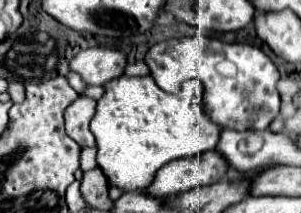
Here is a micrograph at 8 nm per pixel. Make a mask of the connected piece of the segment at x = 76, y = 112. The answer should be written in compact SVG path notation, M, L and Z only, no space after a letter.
M80 95L72 105L68 105L64 113L66 121L66 133L80 145L80 147L94 147L94 135L90 133L88 125L94 117L96 111L96 101Z

